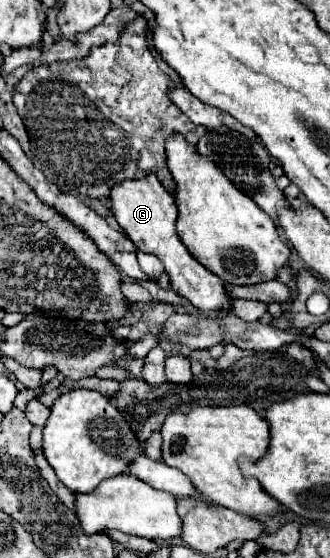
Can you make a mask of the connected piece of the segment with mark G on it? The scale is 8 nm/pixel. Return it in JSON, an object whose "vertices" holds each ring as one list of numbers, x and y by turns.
{"vertices":[[152,173,144,179,130,179,116,185,110,193,110,199,112,213,120,227,126,231,128,239,136,245,138,251,152,253,164,263,166,275,170,277,170,287,186,301,190,301,190,305,194,305,200,311,202,319,234,315,234,299,226,291,224,281,210,269,206,269,202,263,198,263,198,259,190,255,190,251,178,237,178,207,174,203,174,197,162,187,162,183]]}

